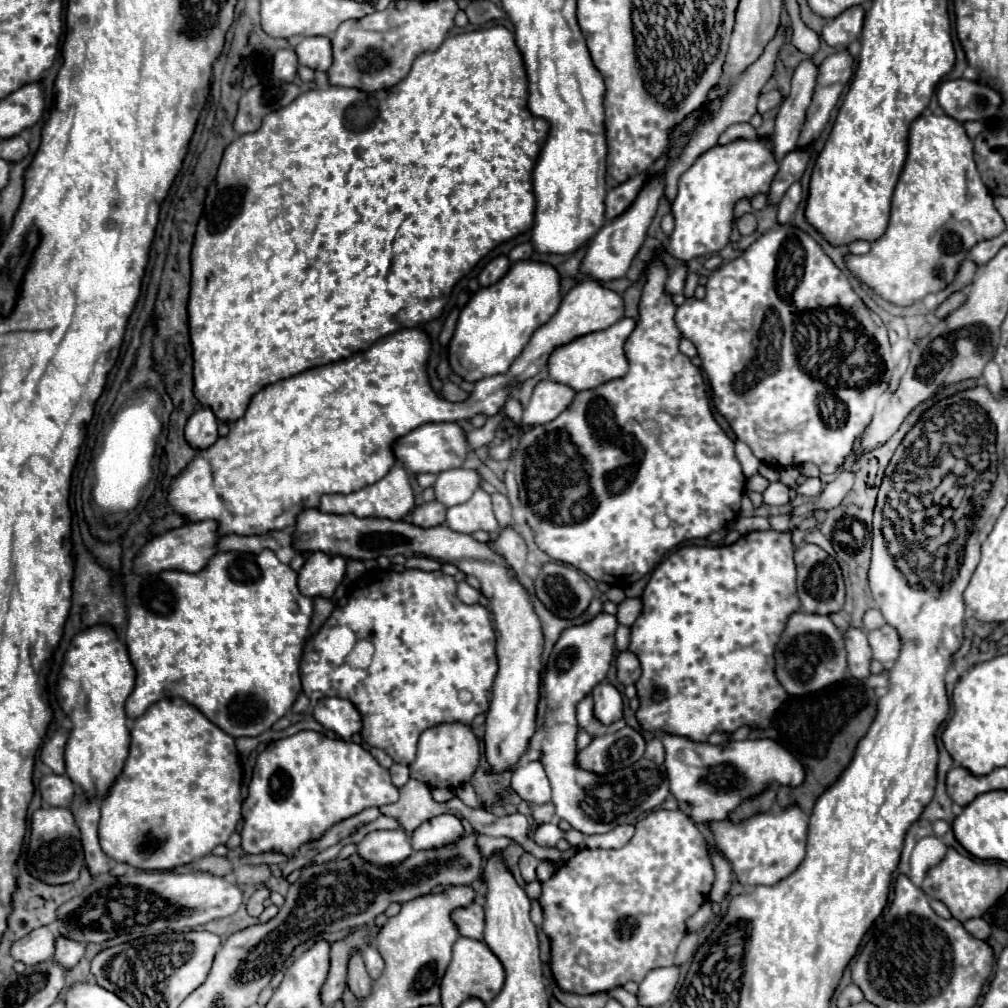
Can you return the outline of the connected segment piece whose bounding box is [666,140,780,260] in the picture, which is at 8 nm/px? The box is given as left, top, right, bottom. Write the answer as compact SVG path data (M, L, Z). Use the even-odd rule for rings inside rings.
M736 140L704 152L680 176L678 196L672 204L676 226L668 238L666 252L678 260L692 260L722 250L730 240L734 204L740 198L750 198L758 192L766 194L774 172L778 172L778 164L780 162L770 156L770 148L760 140Z

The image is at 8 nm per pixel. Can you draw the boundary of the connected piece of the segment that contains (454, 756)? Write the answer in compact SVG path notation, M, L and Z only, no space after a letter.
M436 724L420 734L416 760L410 764L410 778L424 782L428 788L458 788L466 784L480 762L478 738L468 724Z

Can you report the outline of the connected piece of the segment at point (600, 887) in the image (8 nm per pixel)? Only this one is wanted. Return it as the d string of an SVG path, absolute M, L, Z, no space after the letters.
M680 810L650 812L636 822L636 834L618 850L578 850L550 880L542 882L542 930L550 938L550 968L558 988L570 994L588 996L624 986L628 980L640 982L650 970L670 966L676 948L686 934L686 918L706 902L712 882L714 868L706 852L704 836Z

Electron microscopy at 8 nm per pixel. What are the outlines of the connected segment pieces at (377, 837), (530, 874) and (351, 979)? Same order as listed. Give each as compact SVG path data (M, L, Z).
M376 830L358 844L358 856L374 866L398 866L410 854L412 846L404 830Z
M526 852L520 858L520 872L522 872L522 878L526 884L536 880L536 866L538 866L538 858L534 858L530 852Z
M354 952L348 962L348 986L356 994L356 998L364 998L370 994L372 978L368 976L360 952Z

